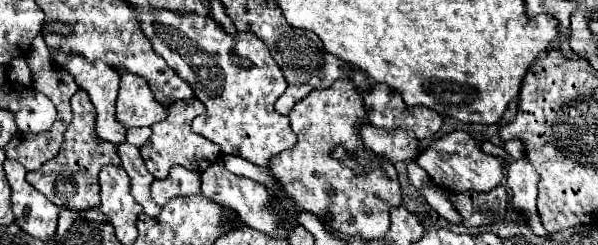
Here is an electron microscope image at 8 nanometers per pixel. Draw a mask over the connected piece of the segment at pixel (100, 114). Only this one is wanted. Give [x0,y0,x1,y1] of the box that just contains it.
[51,51,127,145]

